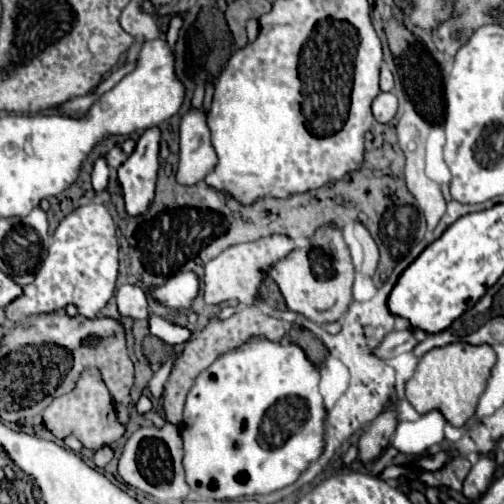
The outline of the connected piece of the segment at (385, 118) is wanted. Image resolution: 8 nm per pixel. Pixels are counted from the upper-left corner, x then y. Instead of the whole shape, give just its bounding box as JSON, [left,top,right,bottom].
[372,92,398,124]

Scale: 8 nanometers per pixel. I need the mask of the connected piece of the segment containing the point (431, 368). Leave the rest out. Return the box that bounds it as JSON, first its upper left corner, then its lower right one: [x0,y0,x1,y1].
[406,342,496,426]

